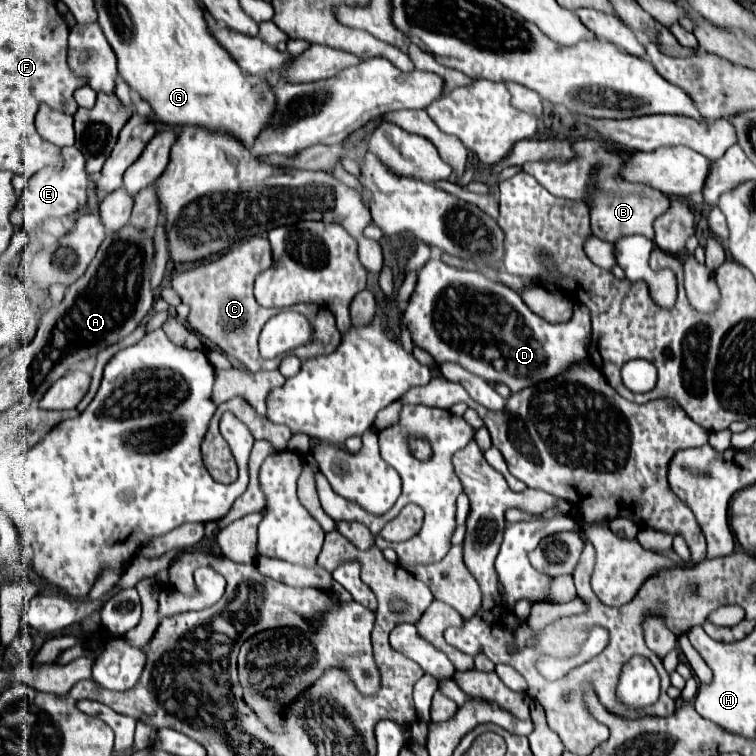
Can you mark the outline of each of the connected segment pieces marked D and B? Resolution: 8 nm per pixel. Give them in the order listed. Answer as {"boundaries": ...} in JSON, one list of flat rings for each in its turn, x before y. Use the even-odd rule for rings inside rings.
{"boundaries":[[[434,254,418,272,416,288,400,324,410,330,414,346,426,350,438,364,460,364,488,384,506,384,512,392,568,372,588,356,591,341,586,306,576,304,570,322,550,324,536,316,512,288,480,272,446,266,440,254]],[[576,140,572,144,572,152,574,152,574,158,568,162,558,162,558,160,526,162,522,170,534,176,546,190,550,190,558,198,580,200,586,194,586,188,594,186,596,197,590,202,590,222,594,236,606,242,614,242,620,236,628,236,628,234,640,234,652,240,654,238,652,222,656,216,668,210,670,198,646,184,629,183,622,179,620,172,624,158,618,150,608,150,606,146,602,146,596,140],[594,164,597,164,600,170,596,178,591,179,590,168]]]}

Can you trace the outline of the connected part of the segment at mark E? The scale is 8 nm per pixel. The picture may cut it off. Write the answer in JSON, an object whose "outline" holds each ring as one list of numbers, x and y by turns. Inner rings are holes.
{"outline":[[68,146,68,148,60,150,60,156,64,160,64,166,58,172,54,172,52,168,44,168,26,182,26,188,18,200,18,206,14,208,14,212,10,216,10,220,16,228,22,226,22,228,26,228,28,234,32,234,38,228,40,220,50,218,50,216,58,216,58,218,68,216,86,204,86,192,88,192,90,180,84,170,82,152,74,146]]}

